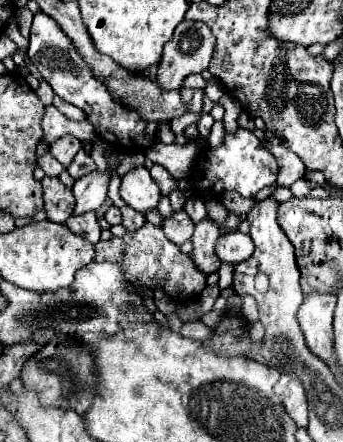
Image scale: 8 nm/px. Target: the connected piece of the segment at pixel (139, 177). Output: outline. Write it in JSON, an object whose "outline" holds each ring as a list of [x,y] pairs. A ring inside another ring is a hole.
{"outline":[[[140,166],[140,168],[134,168],[122,176],[120,196],[130,208],[134,208],[138,212],[146,212],[146,210],[158,206],[160,188],[152,180],[148,168]]]}

